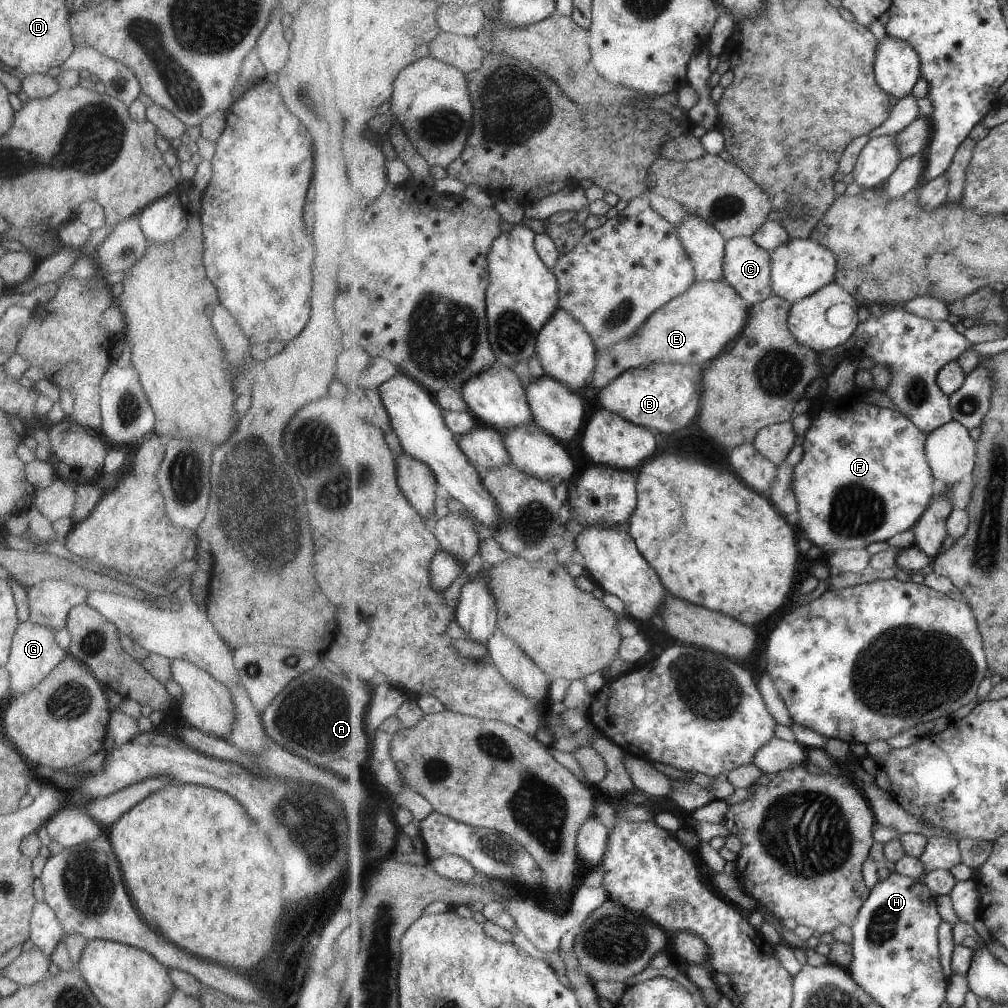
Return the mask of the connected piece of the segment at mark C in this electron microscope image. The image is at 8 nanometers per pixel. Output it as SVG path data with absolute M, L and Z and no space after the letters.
M752 237L731 238L725 248L725 281L749 304L757 304L774 295L772 252L761 248Z

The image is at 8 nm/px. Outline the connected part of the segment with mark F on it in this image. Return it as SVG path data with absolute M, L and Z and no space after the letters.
M856 392L845 396L844 399L837 403L825 400L823 397L816 402L820 405L820 408L817 408L819 416L812 420L804 434L804 443L801 444L804 452L802 459L795 466L795 476L793 476L793 490L797 495L798 513L800 514L798 527L805 532L809 542L816 545L828 556L831 556L835 552L843 551L844 549L857 549L869 546L873 542L885 542L885 540L895 536L895 534L913 529L920 517L925 513L925 510L930 506L939 486L938 481L932 474L931 466L927 462L927 456L925 456L927 435L919 428L916 428L897 408L893 410L893 408L879 408L879 406L873 406L873 404L866 404L861 401L860 396Z

